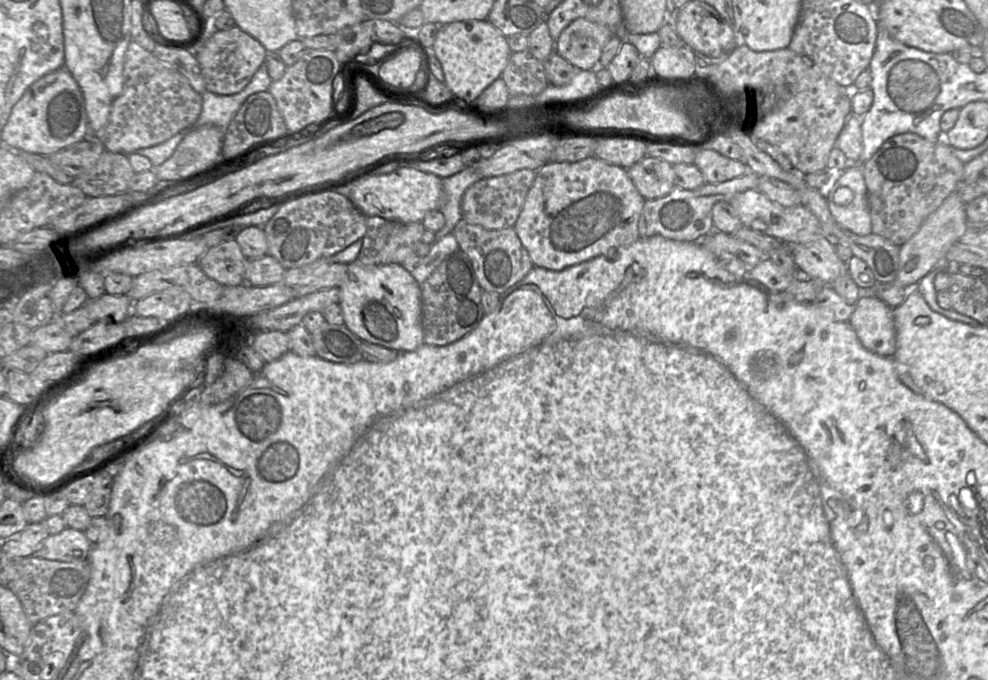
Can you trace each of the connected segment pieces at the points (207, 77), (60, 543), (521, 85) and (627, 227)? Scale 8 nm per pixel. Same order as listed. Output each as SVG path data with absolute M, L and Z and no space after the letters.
M238 26L228 30L212 30L195 52L208 92L233 95L243 90L267 58L263 45Z
M66 527L58 534L49 535L33 555L48 560L68 562L79 558L81 554L89 556L92 547L93 544L84 531Z
M529 49L511 53L501 78L505 81L510 96L538 95L549 85L544 63L535 58Z
M596 156L577 162L547 162L537 170L514 229L534 266L562 271L597 256L609 256L618 248L638 240L638 223L644 203L645 199L635 187L627 169L623 167Z

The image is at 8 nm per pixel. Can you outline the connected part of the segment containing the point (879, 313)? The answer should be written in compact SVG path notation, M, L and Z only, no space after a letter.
M861 296L848 321L862 345L882 357L893 358L896 350L892 310L893 308L875 296Z

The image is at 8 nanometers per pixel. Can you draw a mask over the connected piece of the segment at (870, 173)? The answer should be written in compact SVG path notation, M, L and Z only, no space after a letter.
M906 132L887 139L868 161L861 163L872 233L901 247L919 231L926 218L961 185L965 163L954 155L953 149L957 148L943 138L932 142Z

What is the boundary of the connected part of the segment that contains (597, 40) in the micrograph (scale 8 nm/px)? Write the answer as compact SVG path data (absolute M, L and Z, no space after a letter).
M577 18L561 32L555 52L577 69L597 71L602 50L613 35L603 24Z

